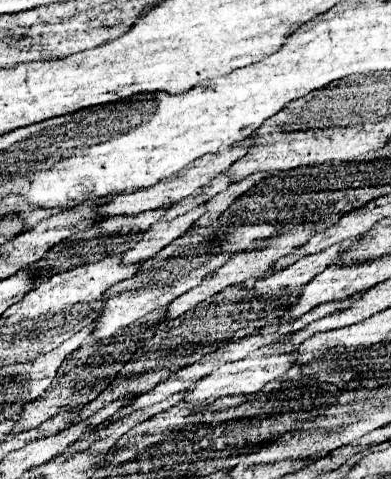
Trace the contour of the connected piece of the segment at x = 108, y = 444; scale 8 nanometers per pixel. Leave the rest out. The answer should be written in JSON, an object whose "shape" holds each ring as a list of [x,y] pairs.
{"shape":[[[175,394],[175,396],[163,400],[163,402],[155,404],[155,406],[129,412],[125,418],[121,418],[121,420],[117,420],[117,422],[111,422],[111,424],[105,426],[105,428],[99,428],[93,436],[89,436],[89,438],[85,438],[85,440],[77,440],[73,446],[67,448],[67,452],[71,452],[71,454],[75,454],[75,452],[93,452],[93,454],[103,454],[103,456],[105,456],[107,450],[113,448],[115,442],[117,442],[123,434],[127,434],[137,422],[143,422],[143,420],[147,420],[147,418],[151,418],[151,416],[155,416],[155,414],[159,414],[159,412],[171,408],[171,406],[175,406],[181,398],[183,398],[181,394]]]}

